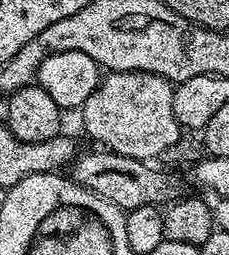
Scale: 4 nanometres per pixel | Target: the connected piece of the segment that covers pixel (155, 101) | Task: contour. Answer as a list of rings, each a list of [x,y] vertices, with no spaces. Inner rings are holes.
[[[108,72],[98,88],[79,107],[84,130],[105,150],[141,160],[153,160],[164,154],[182,135],[174,116],[173,83],[146,72]]]

